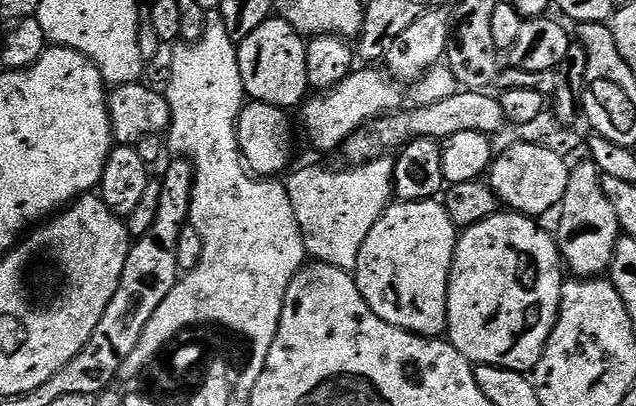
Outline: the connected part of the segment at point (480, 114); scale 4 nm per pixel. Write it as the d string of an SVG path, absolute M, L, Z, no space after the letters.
M459 90L453 97L445 98L433 105L420 104L416 108L401 110L386 116L380 116L363 128L359 128L349 140L344 141L342 153L349 165L367 164L370 160L378 160L381 156L389 155L393 150L403 149L411 140L431 138L441 142L454 134L462 134L462 130L478 130L478 134L495 137L495 132L506 128L506 121L502 114L502 106L495 95L487 91L469 92Z

